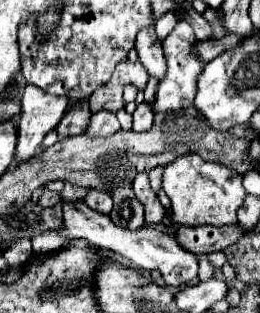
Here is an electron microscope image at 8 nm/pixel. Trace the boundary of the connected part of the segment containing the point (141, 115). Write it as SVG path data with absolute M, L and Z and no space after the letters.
M147 103L137 105L133 113L133 131L145 131L151 127L151 123L153 123L153 109Z

